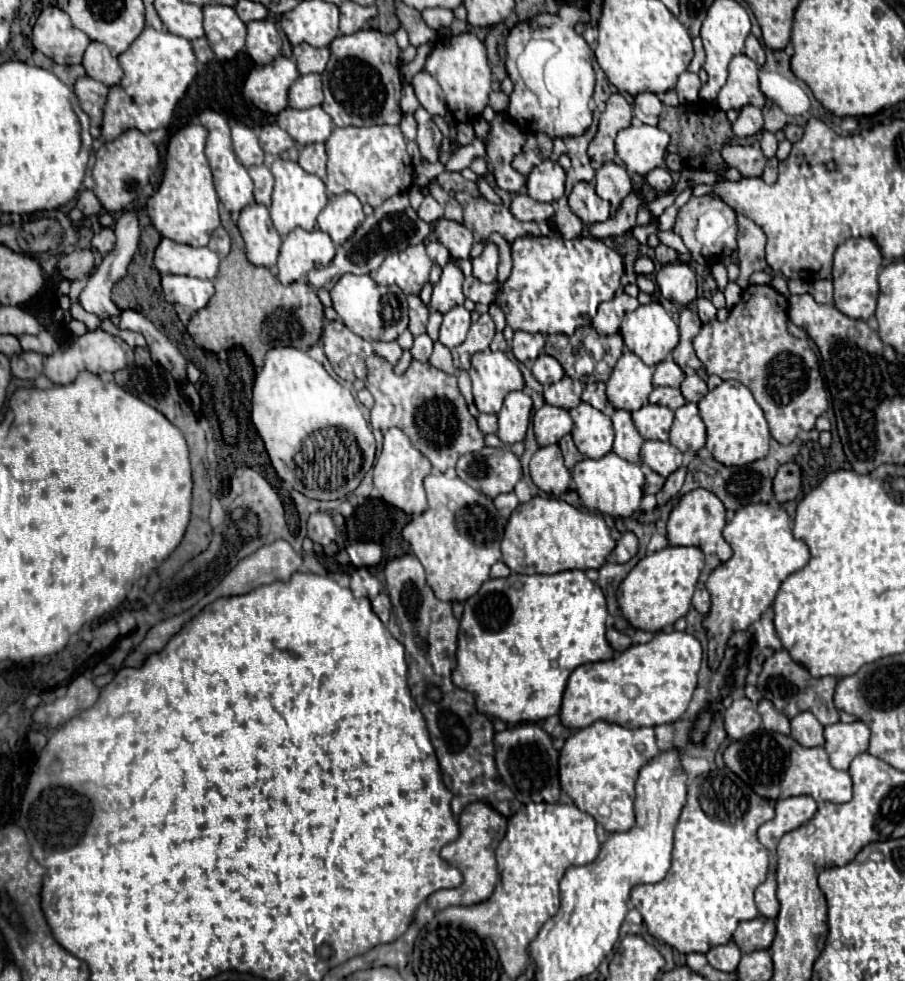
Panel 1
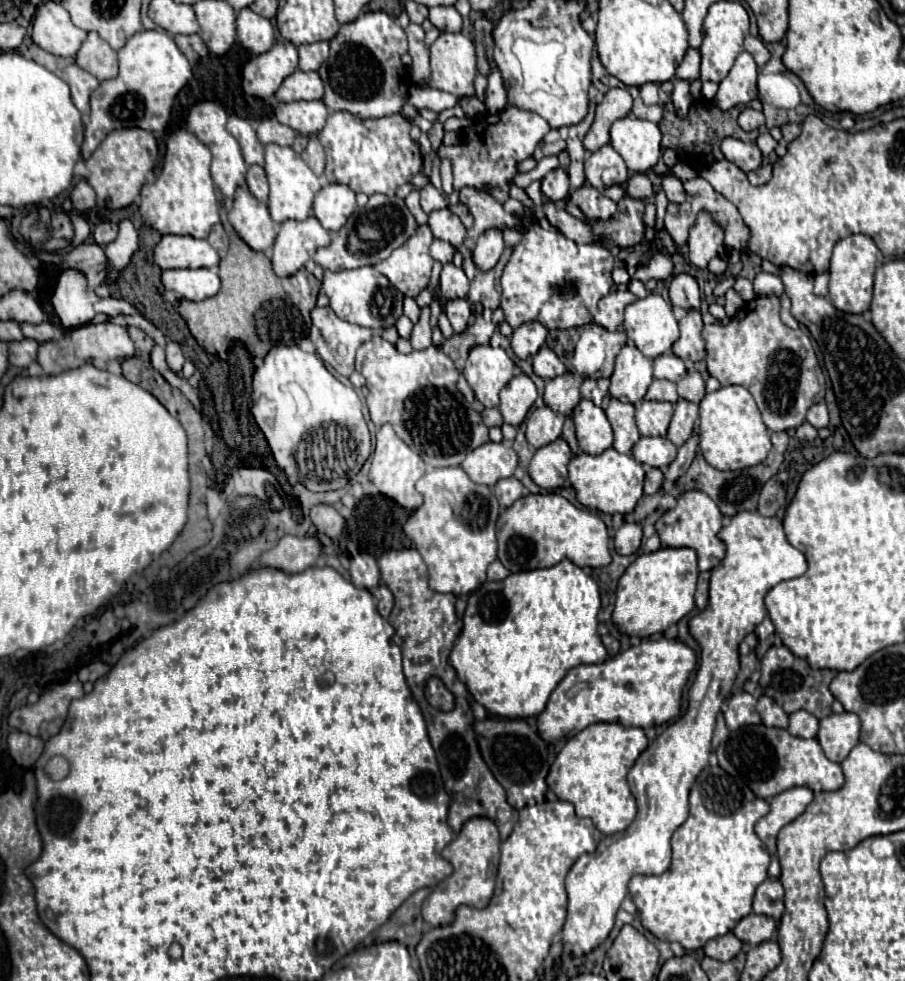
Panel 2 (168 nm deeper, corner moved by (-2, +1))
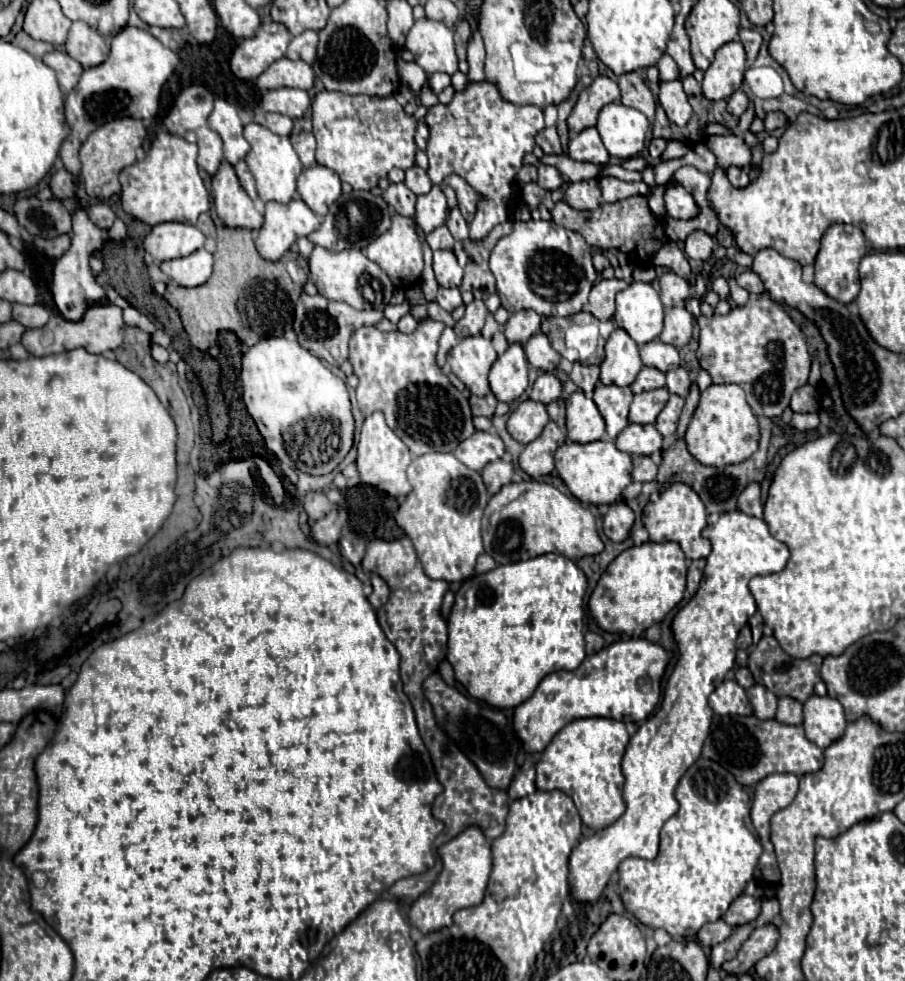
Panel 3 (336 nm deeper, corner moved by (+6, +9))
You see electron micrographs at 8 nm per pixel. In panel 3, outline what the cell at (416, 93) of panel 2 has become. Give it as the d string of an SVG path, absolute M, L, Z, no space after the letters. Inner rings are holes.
M432 74L432 76L428 76L428 84L430 84L430 88L438 94L438 92L442 92L446 86L450 86L450 76L448 76L448 74Z

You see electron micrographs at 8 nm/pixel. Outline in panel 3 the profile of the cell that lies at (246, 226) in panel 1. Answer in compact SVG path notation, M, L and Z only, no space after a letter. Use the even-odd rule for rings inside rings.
M226 160L220 164L220 170L212 176L212 194L216 214L226 226L248 230L258 230L262 226L262 214L254 208L254 202L240 186L232 164L228 164Z

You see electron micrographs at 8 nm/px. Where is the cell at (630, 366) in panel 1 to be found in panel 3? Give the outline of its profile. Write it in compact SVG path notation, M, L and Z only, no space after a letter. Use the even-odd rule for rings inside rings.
M616 328L606 346L604 346L604 362L600 364L600 380L602 384L630 386L644 366L638 354L638 344L628 336L626 330Z

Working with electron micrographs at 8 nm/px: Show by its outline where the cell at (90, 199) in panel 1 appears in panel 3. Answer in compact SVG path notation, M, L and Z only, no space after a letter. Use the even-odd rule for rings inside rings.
M58 168L50 178L50 190L58 200L66 200L76 194L76 182L66 168Z

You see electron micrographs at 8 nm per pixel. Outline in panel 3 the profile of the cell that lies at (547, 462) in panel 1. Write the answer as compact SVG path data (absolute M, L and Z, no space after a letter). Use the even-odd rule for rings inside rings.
M548 422L544 432L526 444L524 452L520 454L520 468L530 474L532 478L546 476L554 470L554 452L558 446L562 446L566 440L566 434L556 426L556 422Z

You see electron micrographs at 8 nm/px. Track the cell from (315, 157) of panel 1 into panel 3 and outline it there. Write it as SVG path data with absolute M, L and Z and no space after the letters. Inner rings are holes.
M300 132L300 134L290 134L290 142L302 162L302 166L314 166L316 158L314 158L314 150L316 150L316 142L312 132Z

